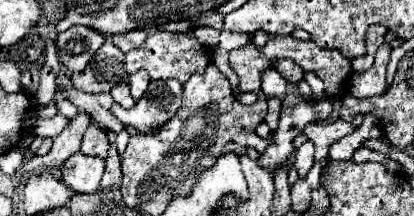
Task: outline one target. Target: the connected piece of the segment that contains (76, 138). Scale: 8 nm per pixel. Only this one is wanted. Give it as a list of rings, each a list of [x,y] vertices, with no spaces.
[[[80,111],[72,121],[70,121],[70,127],[64,129],[58,137],[54,137],[54,145],[50,149],[50,153],[46,153],[43,156],[34,156],[32,159],[26,161],[21,171],[30,173],[33,168],[40,167],[40,165],[46,165],[46,167],[62,167],[62,163],[72,157],[74,153],[80,151],[80,143],[82,143],[82,135],[84,131],[88,129],[90,125],[90,117],[88,113]]]

